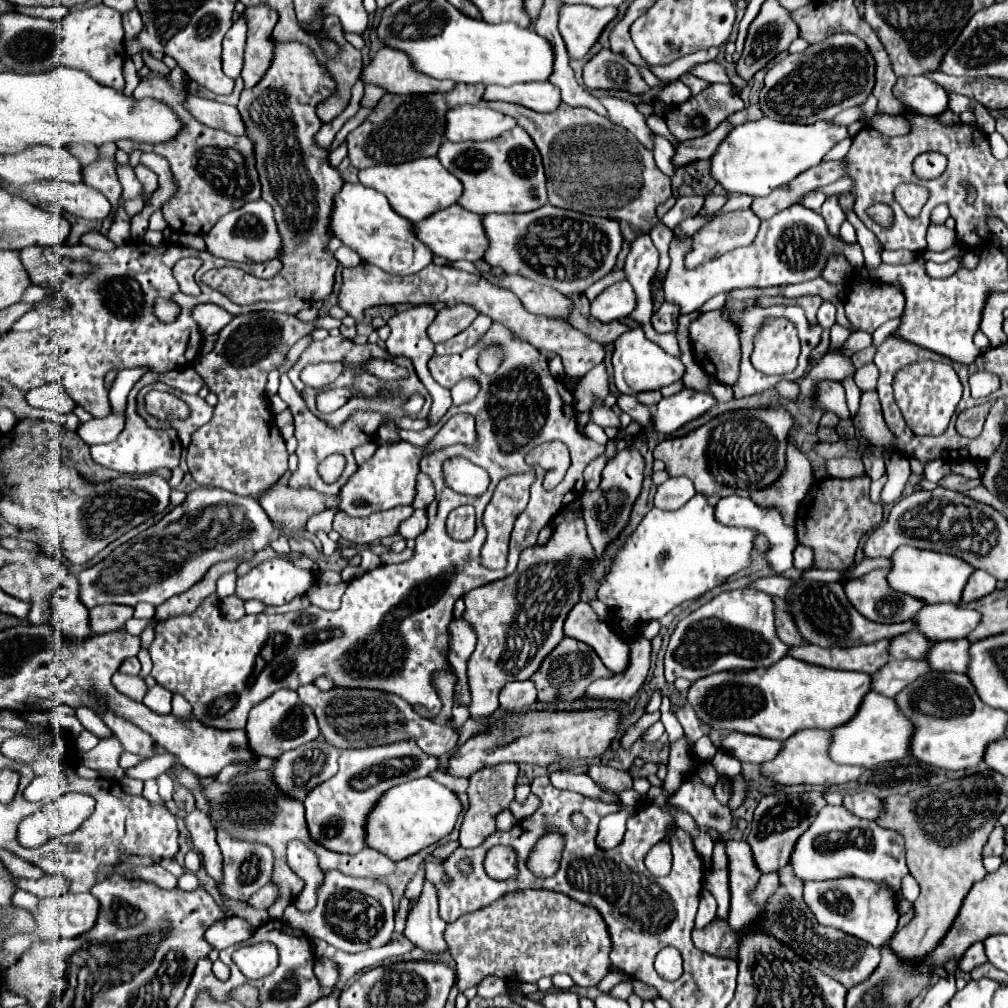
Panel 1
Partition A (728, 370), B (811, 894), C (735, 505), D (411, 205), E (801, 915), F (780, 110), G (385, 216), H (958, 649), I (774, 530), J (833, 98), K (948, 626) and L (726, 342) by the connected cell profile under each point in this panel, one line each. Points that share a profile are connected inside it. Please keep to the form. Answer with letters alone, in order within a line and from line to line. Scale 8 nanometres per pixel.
A L
B
C I
D
E
F J
G
H
K

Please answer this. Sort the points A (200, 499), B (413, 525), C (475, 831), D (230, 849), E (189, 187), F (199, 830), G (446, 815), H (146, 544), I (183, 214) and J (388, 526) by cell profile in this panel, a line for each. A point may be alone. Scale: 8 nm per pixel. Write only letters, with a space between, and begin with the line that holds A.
A H
B
C
D
E I
F
G
J

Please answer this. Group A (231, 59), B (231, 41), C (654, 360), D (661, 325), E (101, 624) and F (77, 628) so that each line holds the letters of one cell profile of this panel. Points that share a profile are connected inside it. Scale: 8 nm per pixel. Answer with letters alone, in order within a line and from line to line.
A B
C
D
E
F

